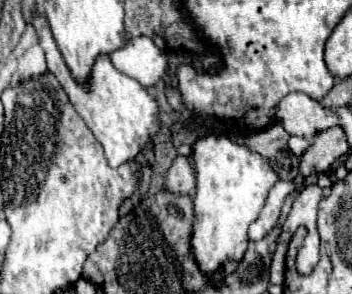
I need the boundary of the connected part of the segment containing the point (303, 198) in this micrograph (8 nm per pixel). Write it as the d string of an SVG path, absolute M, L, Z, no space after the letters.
M310 185L306 187L294 201L288 219L282 225L282 233L278 237L278 243L282 241L290 241L292 233L304 225L308 231L316 229L316 211L318 211L318 203L322 199L322 189L318 185Z

